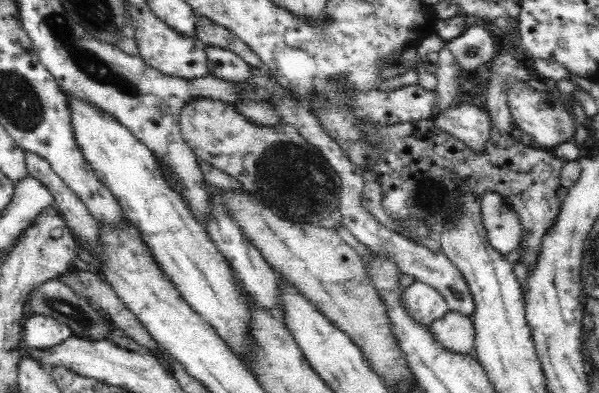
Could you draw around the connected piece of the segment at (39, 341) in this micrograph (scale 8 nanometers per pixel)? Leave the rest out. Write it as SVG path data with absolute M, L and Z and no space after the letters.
M28 313L23 327L25 344L35 349L51 349L73 336L67 324L40 314Z

